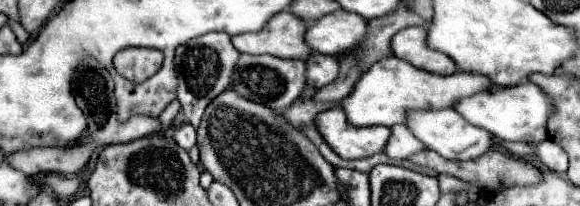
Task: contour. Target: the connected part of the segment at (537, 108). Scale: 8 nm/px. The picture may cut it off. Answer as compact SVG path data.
M524 81L516 87L498 87L496 91L486 91L480 95L472 95L468 99L460 99L454 107L468 119L472 125L484 127L486 131L492 131L502 141L516 141L516 143L528 143L536 147L544 139L548 139L548 119L554 113L552 99L534 83Z

